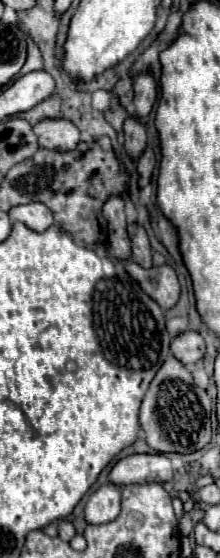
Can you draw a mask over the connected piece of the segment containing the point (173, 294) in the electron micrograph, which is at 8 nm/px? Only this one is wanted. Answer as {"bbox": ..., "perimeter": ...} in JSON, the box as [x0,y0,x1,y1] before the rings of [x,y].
{"bbox":[124,261,180,311],"perimeter":[[[126,261],[124,267],[130,273],[130,277],[140,283],[146,295],[150,295],[164,311],[176,305],[180,297],[180,283],[178,283],[176,271],[170,265],[144,269],[134,261]]]}

